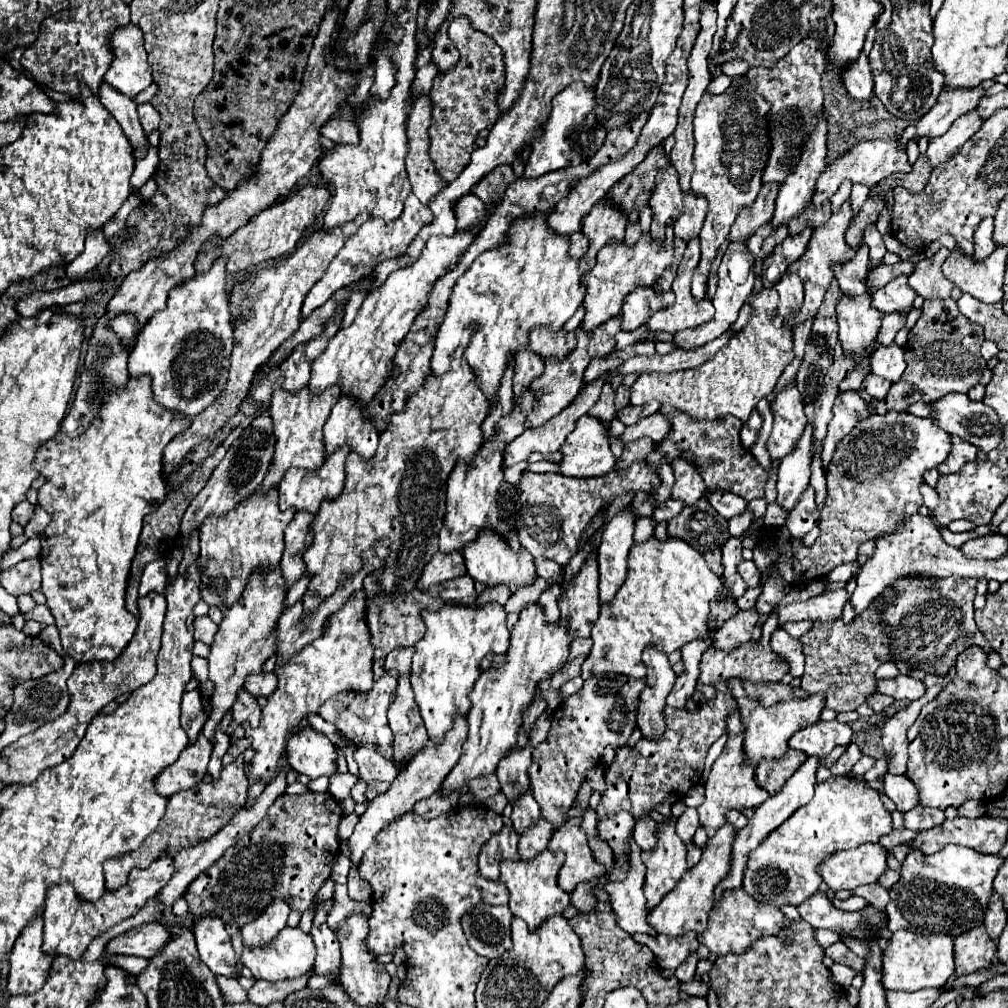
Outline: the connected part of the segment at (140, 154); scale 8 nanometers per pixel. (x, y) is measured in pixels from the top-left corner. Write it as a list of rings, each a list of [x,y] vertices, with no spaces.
[[[101,83],[99,87],[99,101],[101,105],[117,119],[117,123],[121,125],[121,129],[125,131],[127,139],[131,141],[133,149],[135,149],[135,157],[143,159],[145,151],[147,151],[147,141],[137,117],[137,105],[133,101],[129,101],[129,97],[121,97],[121,93],[117,93],[117,89],[113,89],[111,85]]]

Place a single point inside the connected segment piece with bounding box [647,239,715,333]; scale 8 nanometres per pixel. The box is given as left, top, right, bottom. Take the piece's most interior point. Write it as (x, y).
(686, 312)

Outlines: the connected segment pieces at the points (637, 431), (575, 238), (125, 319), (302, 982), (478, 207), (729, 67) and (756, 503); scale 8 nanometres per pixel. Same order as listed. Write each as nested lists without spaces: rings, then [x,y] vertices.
[[[657,411],[655,415],[643,417],[635,425],[627,427],[623,433],[623,443],[641,439],[641,437],[651,437],[655,443],[659,443],[667,433],[669,433],[669,419]]]
[[[573,233],[571,235],[571,257],[577,259],[577,257],[583,257],[589,249],[589,239],[583,235],[583,233]]]
[[[121,313],[121,317],[109,321],[109,327],[113,327],[113,333],[121,333],[121,341],[135,341],[135,337],[139,335],[137,321],[133,321],[129,313]]]
[[[305,973],[305,977],[297,977],[297,981],[255,981],[255,985],[249,989],[249,1001],[259,1005],[259,1007],[267,1007],[275,1001],[283,1001],[283,997],[287,997],[289,993],[301,989],[307,985],[307,979],[313,973]]]
[[[471,193],[461,197],[461,201],[457,201],[457,205],[453,205],[453,209],[455,209],[455,217],[457,217],[457,229],[461,229],[461,231],[479,225],[485,219],[485,203]]]
[[[735,59],[723,64],[722,73],[732,78],[737,75],[745,75],[748,69],[749,66],[746,61],[743,61],[743,59]]]
[[[765,498],[754,499],[748,503],[747,509],[753,514],[753,522],[764,517],[767,506]]]

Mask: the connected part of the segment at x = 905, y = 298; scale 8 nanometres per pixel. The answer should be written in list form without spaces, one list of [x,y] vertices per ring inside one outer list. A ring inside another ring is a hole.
[[[901,275],[889,281],[885,287],[877,289],[873,295],[873,307],[883,315],[893,311],[909,311],[913,307],[913,299],[917,293],[907,285],[907,277]]]

